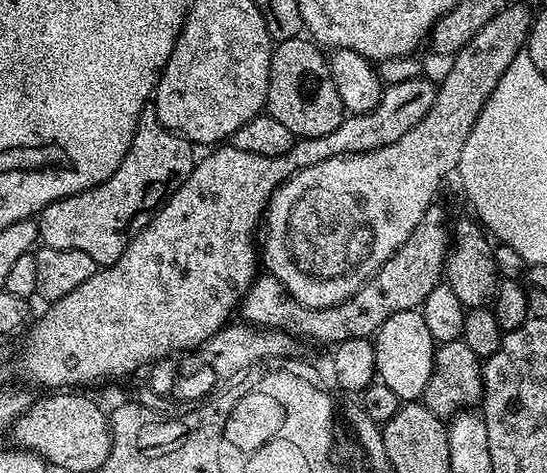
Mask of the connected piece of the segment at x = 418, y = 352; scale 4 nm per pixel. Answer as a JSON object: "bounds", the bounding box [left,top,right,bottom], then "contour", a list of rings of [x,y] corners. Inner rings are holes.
{"bounds":[372,310,435,401],"contour":[[[420,310],[395,313],[395,317],[387,317],[383,325],[372,336],[375,349],[375,369],[377,379],[395,393],[399,401],[417,401],[427,389],[427,381],[433,372],[433,353],[435,344],[427,325],[423,321]]]}

